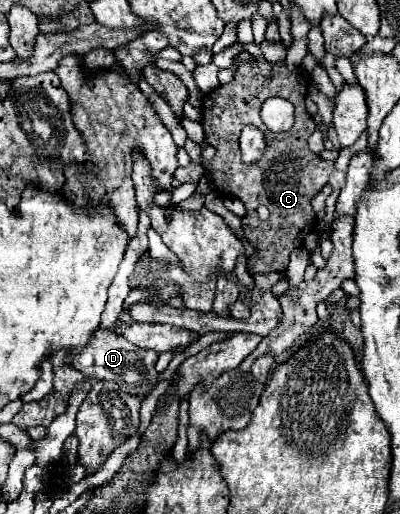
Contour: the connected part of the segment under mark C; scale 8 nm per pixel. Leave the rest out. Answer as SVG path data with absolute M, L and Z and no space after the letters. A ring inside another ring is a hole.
M256 61L240 63L234 79L228 85L218 85L202 99L202 127L206 131L206 143L216 149L216 157L212 161L214 185L222 195L238 197L246 207L246 215L242 219L244 235L256 247L256 253L248 259L246 265L250 275L286 271L288 255L304 243L304 237L312 229L316 213L310 201L328 183L328 177L334 171L332 161L324 161L308 149L306 139L314 133L316 123L304 107L306 79L298 71L288 71L284 63L274 65L272 71L274 77L264 79ZM292 93L296 107L294 127L286 133L272 133L260 119L260 107L268 97L292 99ZM246 123L260 127L268 141L268 149L256 165L244 165L240 161L238 137ZM262 207L268 209L268 215L258 213Z

